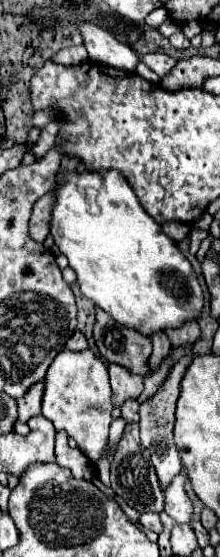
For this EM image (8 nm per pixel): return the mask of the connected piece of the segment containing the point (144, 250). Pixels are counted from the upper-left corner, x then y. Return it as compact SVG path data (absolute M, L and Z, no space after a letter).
M116 169L108 171L62 171L64 183L54 189L54 209L50 217L50 235L60 253L68 257L70 267L78 275L78 287L96 307L116 319L124 327L132 327L144 335L178 327L184 319L194 319L202 311L204 295L190 261L180 253L178 245L164 235L162 227L146 213L130 183Z

